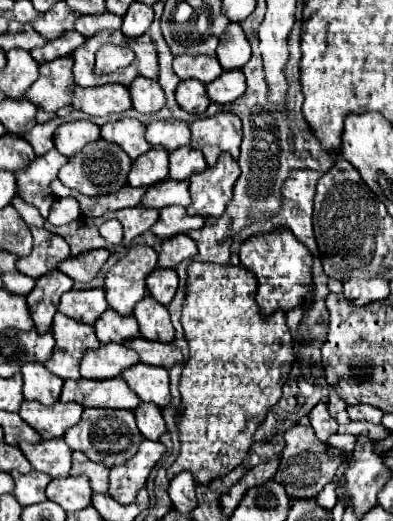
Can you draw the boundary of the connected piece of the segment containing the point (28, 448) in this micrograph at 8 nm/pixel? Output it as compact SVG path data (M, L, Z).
M63 438L49 440L49 442L43 440L39 444L21 442L19 448L21 448L21 452L27 456L27 460L31 462L31 466L37 472L45 472L51 478L65 478L65 476L69 476L73 450L65 444Z

